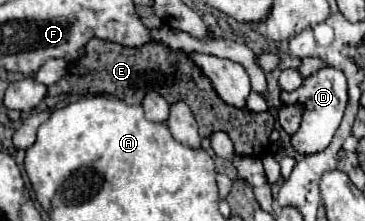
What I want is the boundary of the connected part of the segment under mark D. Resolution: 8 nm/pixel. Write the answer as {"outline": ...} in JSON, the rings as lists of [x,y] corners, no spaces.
{"outline":[[[322,67],[314,75],[306,77],[296,91],[292,91],[292,93],[282,91],[282,103],[290,105],[290,103],[296,103],[296,99],[302,103],[302,123],[300,123],[300,129],[290,139],[292,149],[302,155],[320,153],[328,147],[330,139],[334,137],[334,131],[338,129],[338,125],[342,121],[342,113],[348,103],[346,77],[342,75],[342,71],[338,71],[334,67]]]}

